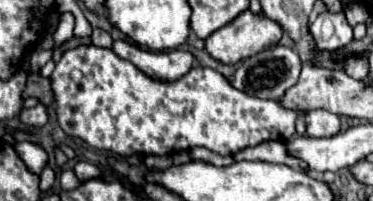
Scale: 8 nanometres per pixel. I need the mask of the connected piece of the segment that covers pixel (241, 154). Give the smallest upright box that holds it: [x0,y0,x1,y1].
[234,141,306,171]

